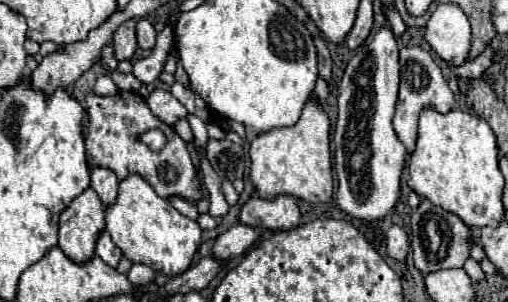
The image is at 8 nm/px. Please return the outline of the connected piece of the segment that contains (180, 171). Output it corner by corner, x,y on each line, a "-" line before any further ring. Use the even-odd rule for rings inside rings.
122,92
114,96
98,96
88,94
86,96
86,158
88,168
108,168
116,174
118,180
124,180
132,174
140,174
162,198
180,196
192,204
196,204
202,198
200,178
196,172
194,162
190,160
190,154
186,150
184,140
164,122
160,122
148,108
146,100
134,92
-
146,130
162,130
168,138
166,146
160,152
150,150
146,144
138,142
138,136

